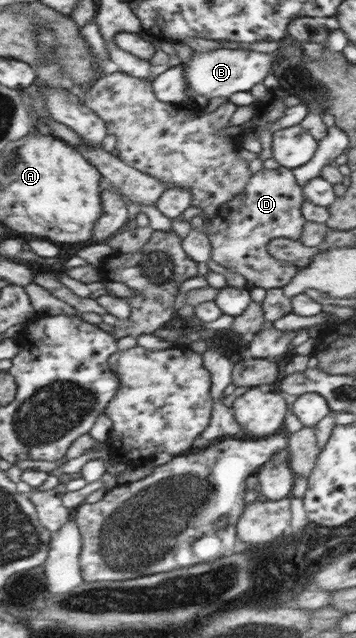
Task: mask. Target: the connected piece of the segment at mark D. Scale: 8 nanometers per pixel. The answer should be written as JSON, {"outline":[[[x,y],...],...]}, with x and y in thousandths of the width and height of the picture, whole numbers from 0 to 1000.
{"outline":[[[812,263],[739,265],[711,273],[691,298],[626,323],[615,337],[598,340],[590,357],[579,362],[596,381],[596,408],[654,426],[685,431],[711,448],[736,450],[747,456],[801,450],[837,429],[837,414],[761,400],[756,384],[772,373],[843,378],[865,348],[848,332],[851,317],[851,298],[831,290],[823,268]]]}

